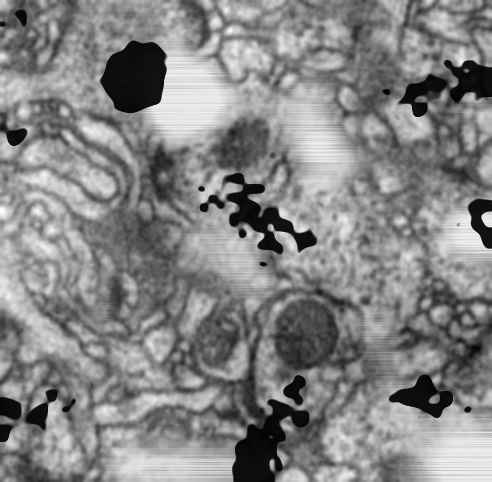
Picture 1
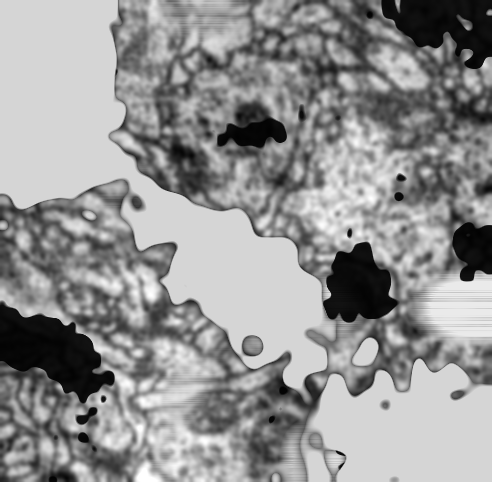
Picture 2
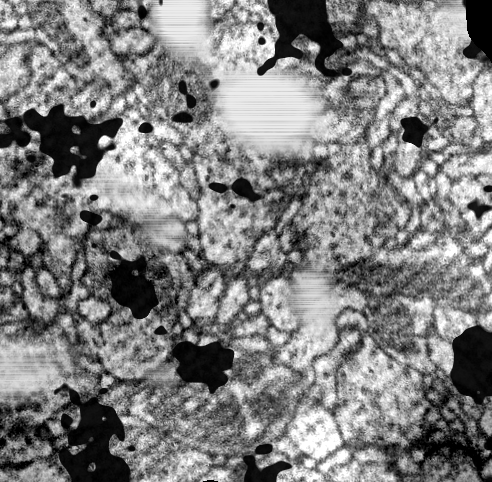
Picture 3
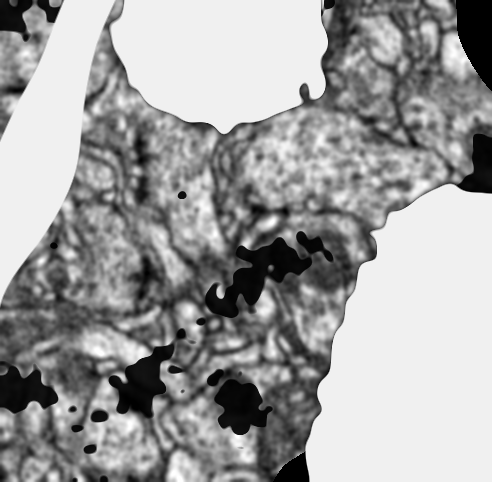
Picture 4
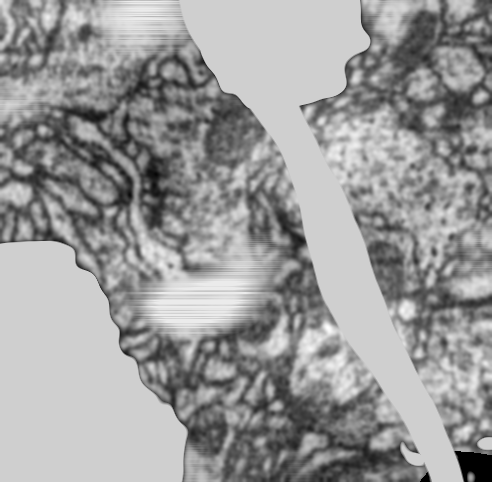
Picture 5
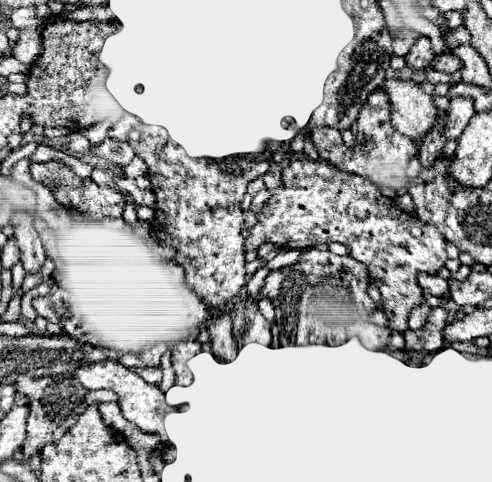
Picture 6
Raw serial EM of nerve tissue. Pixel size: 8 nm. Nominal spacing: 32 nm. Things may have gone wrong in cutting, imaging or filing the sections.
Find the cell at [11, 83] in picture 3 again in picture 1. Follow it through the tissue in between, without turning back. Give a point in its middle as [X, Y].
[411, 122]

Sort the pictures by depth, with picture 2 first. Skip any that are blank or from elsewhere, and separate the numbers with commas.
2, 1, 5, 4, 6, 3

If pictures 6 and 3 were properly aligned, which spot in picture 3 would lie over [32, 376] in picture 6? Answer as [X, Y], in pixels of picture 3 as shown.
[414, 297]

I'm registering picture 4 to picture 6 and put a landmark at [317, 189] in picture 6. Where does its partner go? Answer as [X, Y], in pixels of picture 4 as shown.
[290, 134]

